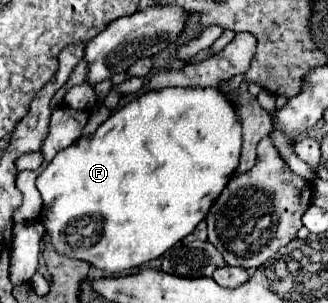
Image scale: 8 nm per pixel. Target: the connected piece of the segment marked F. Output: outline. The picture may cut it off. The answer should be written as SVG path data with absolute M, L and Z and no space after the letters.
M162 88L154 92L144 92L140 98L132 98L122 108L112 112L112 116L98 126L98 130L92 136L78 138L74 144L64 148L54 160L40 172L36 180L36 188L42 196L42 224L46 228L46 234L50 236L50 242L54 250L60 256L70 256L74 260L86 260L88 264L108 272L108 274L120 274L130 268L138 268L150 260L160 258L166 250L170 250L176 242L180 242L184 236L188 236L200 220L206 218L210 206L216 202L220 192L224 190L226 182L230 180L230 174L238 166L240 158L240 146L242 146L242 126L238 122L238 116L230 104L230 100L216 88Z

